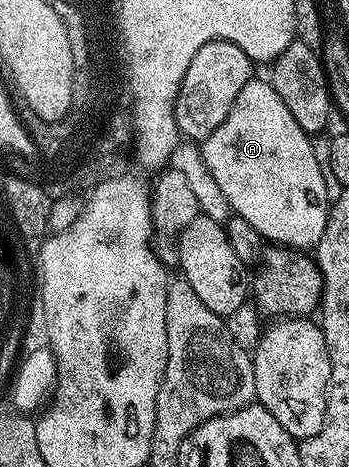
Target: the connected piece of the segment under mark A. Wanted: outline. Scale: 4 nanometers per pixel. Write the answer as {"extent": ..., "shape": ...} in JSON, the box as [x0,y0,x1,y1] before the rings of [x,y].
{"extent":[201,76,329,252],"shape":[[[255,76],[237,92],[229,116],[203,141],[201,149],[232,211],[249,223],[260,239],[307,252],[318,246],[329,209],[329,178],[311,142],[270,81]]]}

